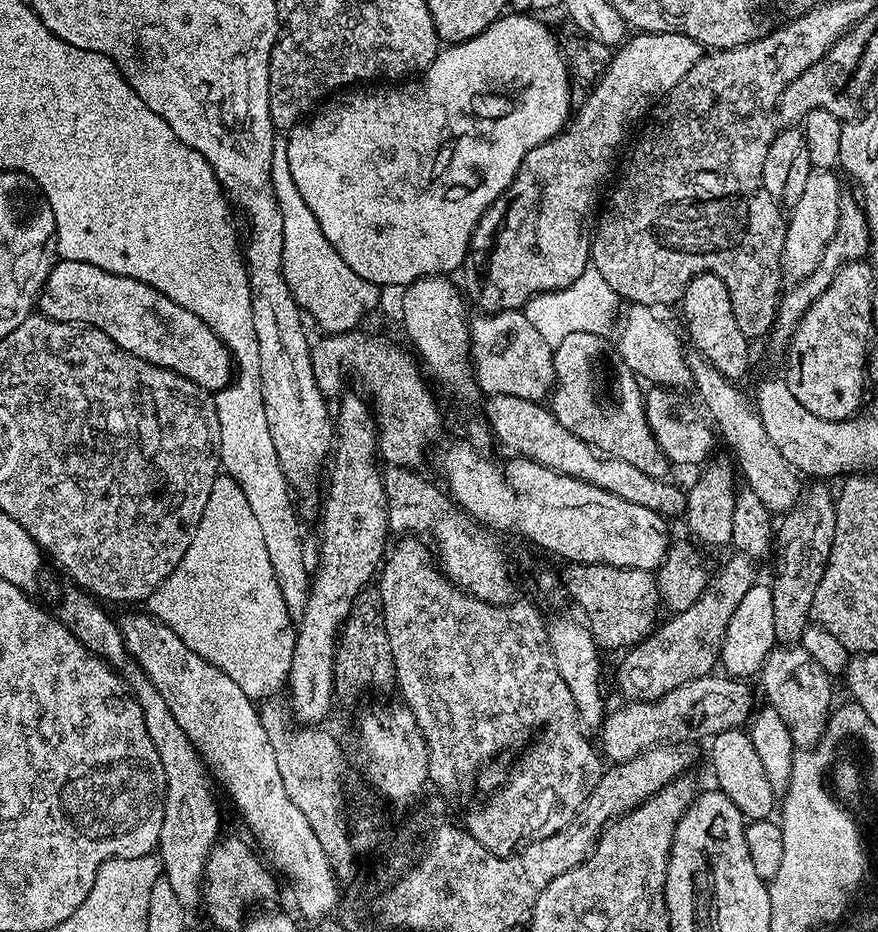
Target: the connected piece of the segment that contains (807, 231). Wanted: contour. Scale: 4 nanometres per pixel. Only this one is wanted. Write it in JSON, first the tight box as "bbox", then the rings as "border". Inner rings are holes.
{"bbox":[780,170,842,281],"border":[[[832,170],[813,171],[811,178],[806,182],[806,190],[803,191],[801,200],[791,205],[790,215],[786,220],[788,229],[780,263],[785,281],[805,280],[820,265],[820,259],[830,238],[834,238],[834,230],[838,230],[842,193],[840,193],[841,177],[839,175],[836,177],[836,174]]]}

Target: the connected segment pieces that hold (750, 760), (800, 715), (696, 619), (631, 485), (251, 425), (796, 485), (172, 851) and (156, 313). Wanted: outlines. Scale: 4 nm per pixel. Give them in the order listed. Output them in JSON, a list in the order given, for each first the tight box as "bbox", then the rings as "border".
[{"bbox":[711,728,778,821],"border":[[[731,728],[722,734],[711,737],[712,744],[712,772],[716,775],[715,787],[738,806],[738,810],[743,814],[745,821],[766,820],[773,815],[774,809],[778,804],[778,793],[770,786],[769,779],[766,778],[766,769],[762,766],[762,758],[758,758],[758,750],[754,750],[754,742],[751,735],[744,728]]]},{"bbox":[758,646,832,749],"border":[[[777,646],[764,660],[764,667],[758,673],[758,681],[764,687],[767,703],[786,722],[790,738],[797,749],[810,749],[819,743],[832,715],[832,684],[827,672],[806,650],[799,646]]]},{"bbox":[616,554,758,701],"border":[[[743,554],[732,555],[736,556],[730,557],[720,573],[711,577],[708,587],[690,607],[669,615],[669,620],[665,624],[663,621],[641,644],[621,655],[624,657],[616,668],[616,684],[625,701],[657,700],[682,686],[682,682],[709,675],[715,669],[712,667],[720,664],[720,651],[734,612],[746,598],[746,592],[758,582],[757,565]]]},{"bbox":[483,394,686,518],"border":[[[492,394],[485,400],[488,401],[484,404],[483,419],[488,431],[497,445],[509,448],[517,457],[533,460],[564,476],[598,486],[610,494],[618,494],[618,498],[626,498],[626,502],[638,502],[638,506],[646,506],[665,518],[679,517],[683,513],[686,496],[682,488],[680,492],[679,486],[668,484],[667,479],[659,480],[650,474],[642,474],[642,470],[630,466],[630,462],[598,454],[591,444],[576,434],[570,434],[570,430],[566,430],[543,403],[514,398],[510,394]]]},{"bbox":[218,411,310,614],"border":[[[264,411],[218,412],[218,426],[220,427],[220,467],[227,476],[234,478],[234,482],[238,482],[238,486],[242,486],[242,494],[246,494],[246,502],[250,502],[250,510],[254,510],[254,519],[262,529],[262,542],[266,542],[266,554],[270,554],[270,566],[274,566],[274,578],[278,582],[278,590],[282,592],[288,611],[300,614],[308,601],[310,568],[308,572],[308,564],[304,561],[304,544],[300,541],[300,520],[292,509],[293,493],[278,462],[278,450],[274,450],[274,438],[270,438],[270,426],[266,422],[266,414]]]},{"bbox":[687,350,802,514],"border":[[[692,350],[687,353],[688,365],[692,371],[692,383],[694,388],[700,391],[699,403],[704,403],[703,411],[710,417],[713,425],[720,424],[718,436],[728,443],[729,448],[736,452],[734,455],[734,464],[738,469],[739,475],[746,483],[747,491],[758,494],[758,499],[762,506],[766,506],[769,512],[773,514],[783,514],[791,511],[794,505],[800,501],[802,487],[800,488],[801,477],[795,468],[782,458],[778,446],[770,442],[770,434],[760,421],[760,414],[756,411],[753,401],[748,400],[739,392],[737,385],[731,380],[727,380],[706,358],[702,358],[699,352]]]},{"bbox":[126,670,221,910],"border":[[[132,670],[132,673],[126,676],[126,684],[140,703],[146,722],[146,734],[150,734],[158,750],[158,758],[162,758],[162,766],[166,770],[164,817],[158,845],[162,874],[170,880],[171,889],[184,909],[192,910],[195,904],[197,907],[201,903],[204,867],[208,864],[208,856],[221,835],[220,812],[216,809],[216,800],[212,797],[211,786],[208,785],[210,772],[190,738],[186,738],[182,726],[178,726],[178,718],[170,714],[166,698],[158,694],[158,690],[145,678],[144,673]]]},{"bbox":[38,259,233,394],"border":[[[57,259],[46,278],[44,289],[40,291],[38,308],[43,315],[49,316],[51,320],[102,330],[122,350],[126,350],[154,366],[177,372],[178,375],[185,376],[190,382],[194,382],[209,393],[215,394],[220,389],[228,387],[233,379],[232,353],[220,341],[218,334],[214,334],[214,330],[210,330],[210,326],[206,326],[206,322],[202,322],[202,318],[198,318],[198,314],[178,306],[178,302],[166,298],[164,292],[154,290],[146,282],[138,282],[134,278],[107,272],[98,266],[90,266],[88,262]]]}]

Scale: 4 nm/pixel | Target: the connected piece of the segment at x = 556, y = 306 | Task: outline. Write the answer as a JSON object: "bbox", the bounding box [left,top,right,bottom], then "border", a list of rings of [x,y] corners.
{"bbox":[522,264,620,346],"border":[[[589,264],[578,278],[574,278],[574,282],[570,282],[570,286],[557,292],[542,292],[533,296],[522,311],[530,326],[534,326],[534,330],[538,330],[538,334],[542,334],[548,344],[555,346],[570,334],[609,335],[608,332],[620,312],[620,299],[602,278],[598,268]]]}

